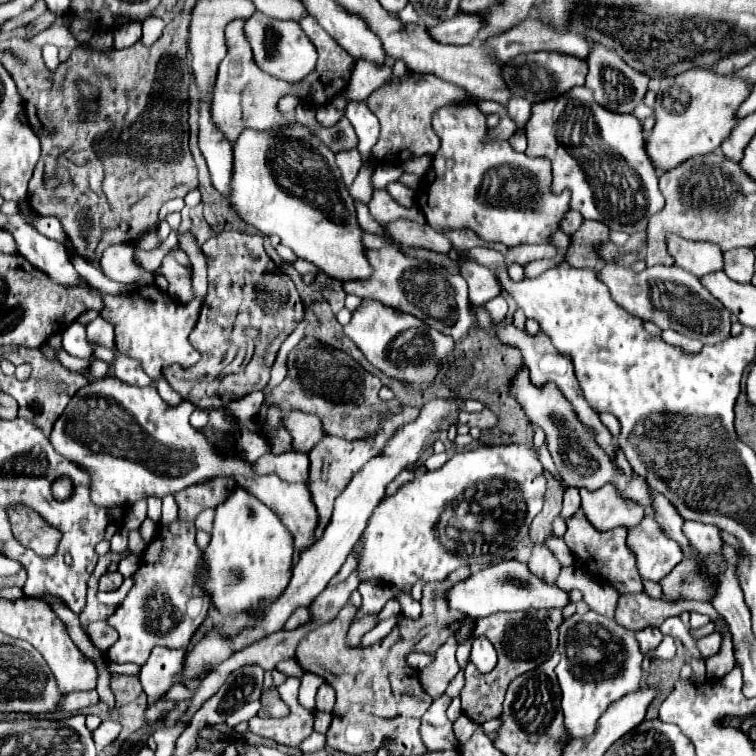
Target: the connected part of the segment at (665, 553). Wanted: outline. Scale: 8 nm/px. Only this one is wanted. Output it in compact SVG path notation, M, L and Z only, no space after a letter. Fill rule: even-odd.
M651 516L641 526L629 528L629 546L637 554L637 568L647 580L663 580L681 560L681 548L667 538Z

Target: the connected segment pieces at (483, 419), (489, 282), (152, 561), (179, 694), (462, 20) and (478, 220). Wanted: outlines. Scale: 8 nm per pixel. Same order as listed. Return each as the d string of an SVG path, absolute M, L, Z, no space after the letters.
M489 408L481 410L481 412L465 412L465 410L461 410L455 424L457 426L467 424L467 426L477 426L479 430L485 430L485 428L491 428L491 426L497 424L497 416Z
M467 260L461 266L461 274L465 276L469 284L469 300L473 306L483 306L491 298L501 294L501 286L497 278L493 278L493 272L473 260Z
M175 520L169 526L161 526L155 540L147 546L147 550L143 554L143 562L141 562L139 570L135 572L133 588L125 596L123 604L115 610L115 614L107 618L107 622L119 632L119 640L109 648L111 662L117 662L117 664L133 662L133 664L141 666L147 662L153 646L187 648L193 632L205 620L207 610L211 606L209 594L203 588L203 580L207 578L207 572L209 572L209 568L203 560L203 550L199 550L199 546L195 542L195 526L193 524L185 526L185 522L179 522L179 520Z
M181 684L173 685L163 696L161 699L166 700L174 700L176 702L179 701L188 701L193 697L193 693L189 691L186 687L182 686Z
M457 12L453 18L443 20L439 26L433 26L429 34L441 44L461 46L470 44L474 40L477 35L477 26L481 26L481 22L477 22L477 16Z
M475 104L441 108L433 118L433 130L441 138L441 148L435 154L433 166L423 180L423 186L419 184L417 190L417 202L429 226L439 232L449 228L471 228L485 240L503 242L507 246L553 244L551 236L559 230L563 216L569 212L571 192L553 192L549 158L533 158L525 152L517 152L507 140L489 140L487 116Z

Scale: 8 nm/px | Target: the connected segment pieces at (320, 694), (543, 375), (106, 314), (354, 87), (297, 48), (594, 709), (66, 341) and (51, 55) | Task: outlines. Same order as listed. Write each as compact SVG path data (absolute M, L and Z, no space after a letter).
M322 684L316 693L316 708L321 712L331 712L335 706L335 690L328 684Z
M511 324L511 326L505 326L505 328L497 328L497 334L499 334L499 338L501 338L503 342L513 344L513 346L517 346L517 348L521 350L523 362L527 364L529 374L531 374L531 380L535 382L535 386L543 386L545 382L553 382L555 386L559 386L559 390L563 392L563 396L565 396L565 398L573 404L573 408L577 410L577 416L581 418L581 422L585 422L585 426L597 430L597 442L601 442L601 446L605 446L605 450L609 450L609 456L613 456L613 454L615 454L615 446L613 446L613 442L611 442L611 432L609 432L609 430L605 428L605 424L599 420L599 414L593 412L593 410L589 410L589 406L585 406L585 400L581 398L581 390L577 390L577 378L575 378L575 370L573 370L571 358L565 356L565 354L561 354L561 352L557 352L555 346L553 346L553 342L551 342L551 338L549 338L547 334L543 334L543 332L531 336L531 334L527 334L525 330L519 330L519 328L515 328L515 326Z
M157 286L137 288L137 292L127 296L105 294L103 298L105 308L101 310L101 316L115 326L117 350L129 358L135 358L151 378L159 378L161 368L167 364L181 364L183 368L189 368L199 360L199 352L189 344L187 336L197 324L201 300L181 304L171 300L169 294L161 292Z
M365 58L357 60L357 66L353 70L351 82L347 86L347 100L367 100L369 94L381 86L381 82L387 82L393 72L393 62L387 60L383 64L369 62Z
M257 12L247 20L245 34L247 34L249 44L253 48L253 56L255 56L257 66L275 78L281 78L287 82L301 82L317 66L317 48L305 36L301 26L293 20L267 18L265 14Z
M589 610L585 614L573 614L561 624L559 654L561 662L557 664L555 674L563 690L563 722L567 732L567 740L563 742L565 748L575 738L591 736L595 732L597 718L607 710L609 704L641 690L643 652L629 630L611 618Z
M73 322L65 332L63 332L63 348L77 358L93 360L93 346L89 344L85 336L85 326L79 322Z
M45 46L43 48L43 60L49 66L49 70L57 70L57 66L61 64L61 60L57 56L57 46Z

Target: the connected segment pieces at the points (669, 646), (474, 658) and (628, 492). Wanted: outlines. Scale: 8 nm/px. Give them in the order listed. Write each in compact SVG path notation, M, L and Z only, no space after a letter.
M666 635L663 638L661 644L651 652L647 652L644 655L649 656L651 659L672 659L676 654L676 646L674 639L670 635Z
M477 636L473 640L471 648L471 662L479 668L479 672L489 672L497 664L497 652L493 650L493 644L489 642L487 636Z
M637 476L633 478L633 482L631 482L631 484L623 484L621 494L623 494L625 498L629 498L629 500L633 500L633 502L641 504L641 506L645 506L645 508L649 508L649 506L651 506L651 498L649 498L647 484L645 484L643 480L639 480Z

